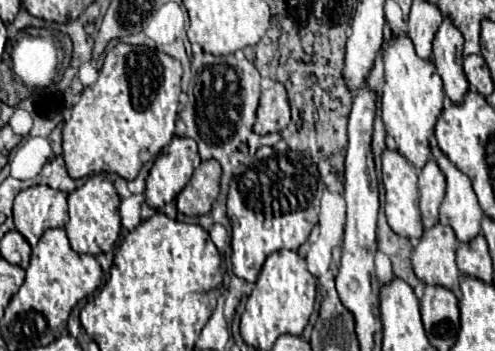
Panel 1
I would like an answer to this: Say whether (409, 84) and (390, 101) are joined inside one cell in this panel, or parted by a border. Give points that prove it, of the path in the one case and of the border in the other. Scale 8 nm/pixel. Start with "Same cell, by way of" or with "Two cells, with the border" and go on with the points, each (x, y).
Same cell, by way of (399, 92)

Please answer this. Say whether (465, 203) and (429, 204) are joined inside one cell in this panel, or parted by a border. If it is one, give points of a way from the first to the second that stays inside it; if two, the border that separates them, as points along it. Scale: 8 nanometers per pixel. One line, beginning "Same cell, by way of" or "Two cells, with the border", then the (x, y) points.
Two cells, with the border (432, 157), (435, 159), (435, 162), (439, 165), (439, 168), (441, 168), (446, 178), (446, 194), (439, 208), (438, 223)

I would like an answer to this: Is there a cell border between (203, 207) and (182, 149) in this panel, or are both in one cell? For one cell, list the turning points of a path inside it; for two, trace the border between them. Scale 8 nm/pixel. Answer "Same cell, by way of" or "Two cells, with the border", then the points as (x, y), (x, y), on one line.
Two cells, with the border (176, 201), (181, 190), (189, 183), (200, 161)

